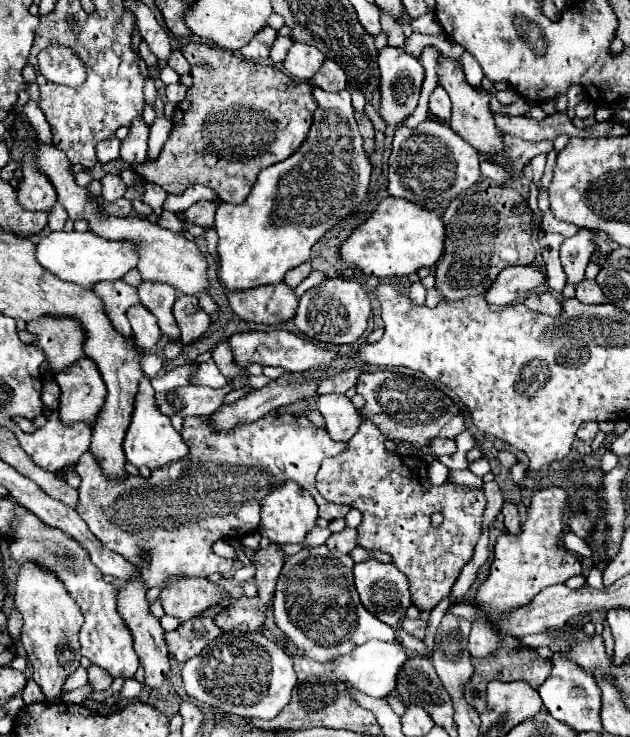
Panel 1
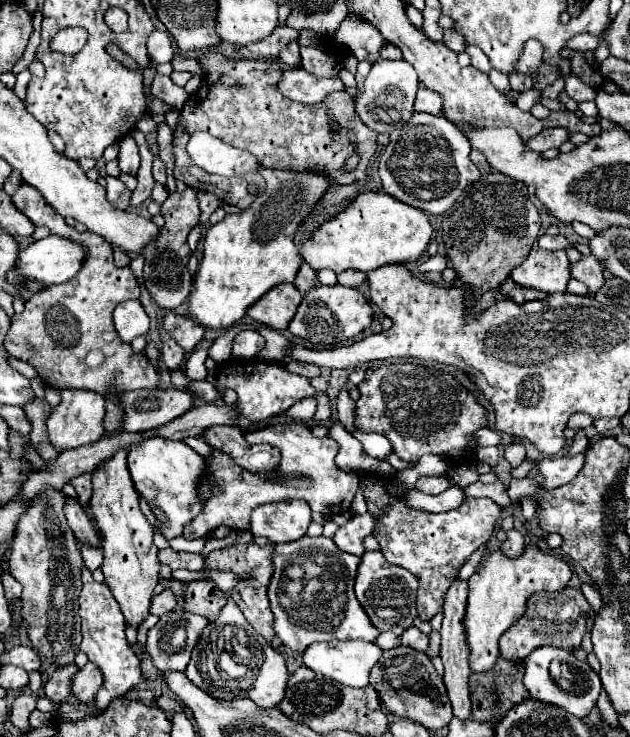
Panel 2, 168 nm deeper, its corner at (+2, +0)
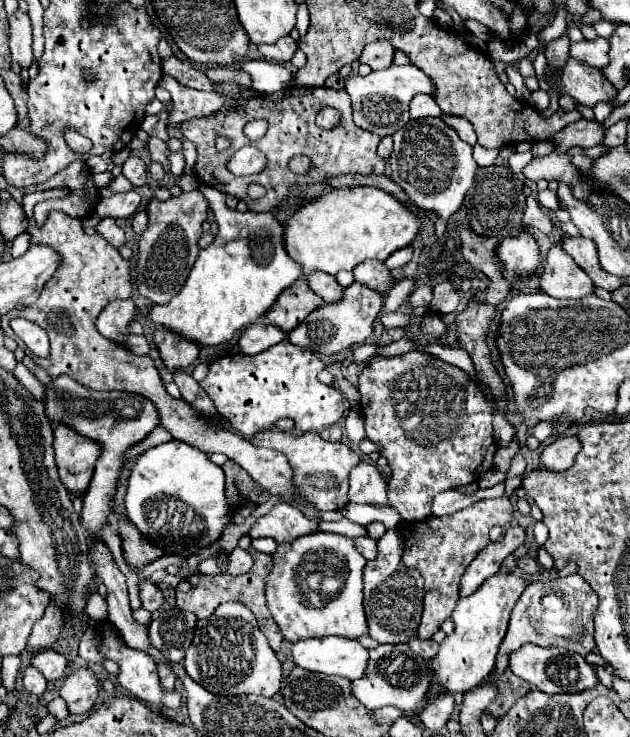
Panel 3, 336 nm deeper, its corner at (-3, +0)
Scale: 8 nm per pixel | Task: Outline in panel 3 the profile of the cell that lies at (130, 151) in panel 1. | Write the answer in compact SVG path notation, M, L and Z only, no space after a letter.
M131 155L123 163L123 175L133 183L133 185L145 185L147 183L147 165L143 163L141 157Z

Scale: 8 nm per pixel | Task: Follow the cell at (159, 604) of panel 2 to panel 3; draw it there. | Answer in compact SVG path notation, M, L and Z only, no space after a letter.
M141 581L139 583L139 595L141 595L141 603L143 603L143 609L147 611L157 611L163 603L165 603L165 597L163 597L163 591L153 585L151 581Z

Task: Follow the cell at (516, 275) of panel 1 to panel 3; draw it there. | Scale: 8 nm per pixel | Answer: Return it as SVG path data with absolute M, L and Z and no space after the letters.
M561 243L547 251L547 261L539 279L541 291L557 299L581 299L593 291L591 279L577 267L571 255L565 253Z

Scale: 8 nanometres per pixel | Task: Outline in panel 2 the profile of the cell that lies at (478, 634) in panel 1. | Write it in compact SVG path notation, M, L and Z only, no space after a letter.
M528 545L524 555L518 559L510 559L504 553L490 553L482 567L470 577L470 593L464 615L464 627L468 633L470 647L470 669L472 673L488 671L494 667L498 659L498 639L500 635L516 623L516 619L524 613L526 601L532 593L540 591L560 591L568 585L572 571L562 557L544 555L538 547Z

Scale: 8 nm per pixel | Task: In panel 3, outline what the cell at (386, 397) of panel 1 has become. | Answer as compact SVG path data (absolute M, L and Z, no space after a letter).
M409 351L405 355L399 357L373 357L369 361L369 365L361 371L359 375L359 385L357 385L359 393L361 393L361 411L363 411L363 419L365 419L365 431L367 437L379 447L379 453L389 461L391 467L391 479L387 483L387 499L391 503L391 507L395 507L401 517L405 521L417 521L417 519L425 519L431 515L431 501L437 493L461 487L461 485L471 485L475 481L479 481L479 477L483 473L487 473L489 469L493 469L493 455L497 451L495 439L493 439L493 427L491 427L491 409L487 405L487 399L483 397L481 389L469 379L469 375L465 371L461 371L459 367L453 367L425 351Z

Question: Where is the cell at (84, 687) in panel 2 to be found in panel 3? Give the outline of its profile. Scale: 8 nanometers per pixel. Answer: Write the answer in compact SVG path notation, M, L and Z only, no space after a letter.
M75 669L61 687L61 697L67 701L69 713L81 715L93 709L99 695L99 679L91 669Z

